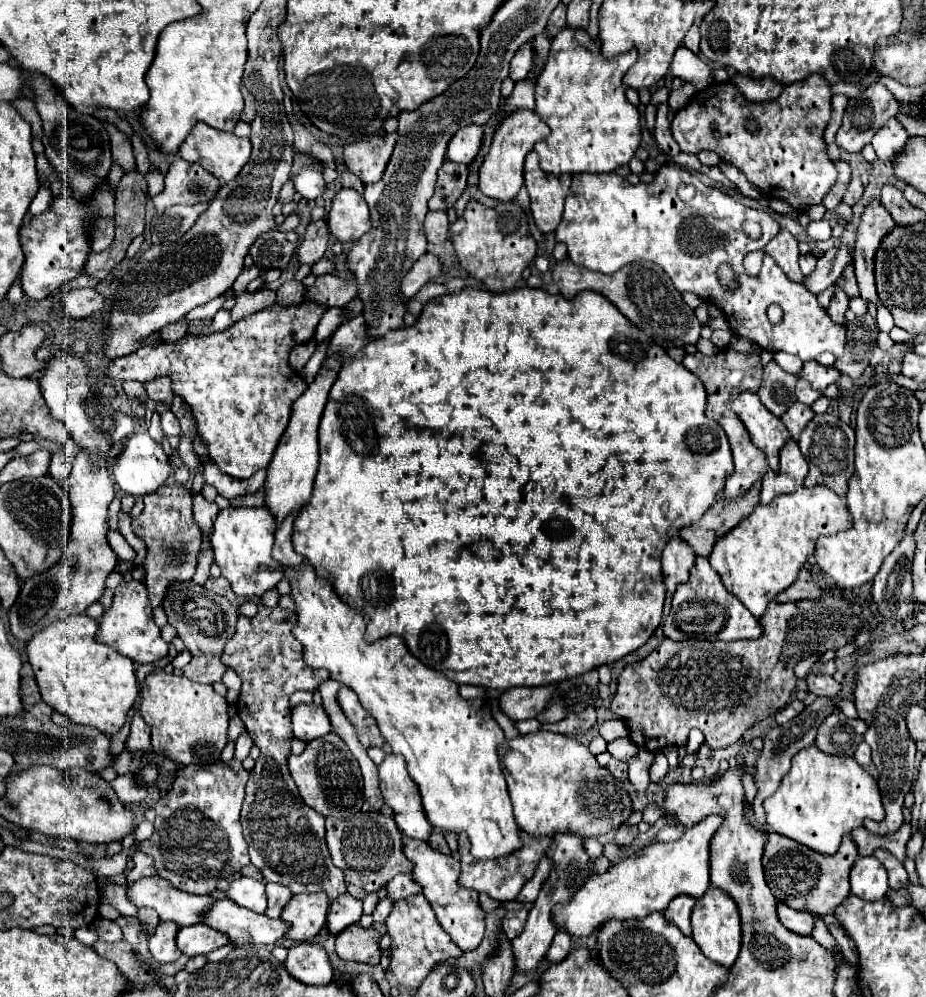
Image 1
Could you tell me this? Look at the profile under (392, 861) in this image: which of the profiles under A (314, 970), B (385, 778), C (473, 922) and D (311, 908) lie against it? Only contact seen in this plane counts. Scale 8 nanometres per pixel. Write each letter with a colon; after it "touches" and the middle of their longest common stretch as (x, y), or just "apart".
A: apart
B: touches (397, 825)
C: touches (406, 854)
D: apart

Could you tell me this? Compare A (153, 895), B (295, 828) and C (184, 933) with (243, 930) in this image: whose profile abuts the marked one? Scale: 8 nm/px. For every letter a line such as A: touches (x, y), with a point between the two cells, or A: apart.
A: touches (207, 910)
B: apart
C: touches (217, 930)

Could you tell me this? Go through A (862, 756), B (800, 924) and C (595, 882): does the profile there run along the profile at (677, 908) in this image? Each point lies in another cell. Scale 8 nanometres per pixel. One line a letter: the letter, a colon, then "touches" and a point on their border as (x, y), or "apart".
A: apart
B: apart
C: touches (677, 896)

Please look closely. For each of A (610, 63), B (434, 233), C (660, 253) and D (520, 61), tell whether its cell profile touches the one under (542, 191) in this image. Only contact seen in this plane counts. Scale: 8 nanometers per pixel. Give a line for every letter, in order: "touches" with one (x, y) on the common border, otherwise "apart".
A: touches (546, 171)
B: apart
C: touches (564, 203)
D: apart

